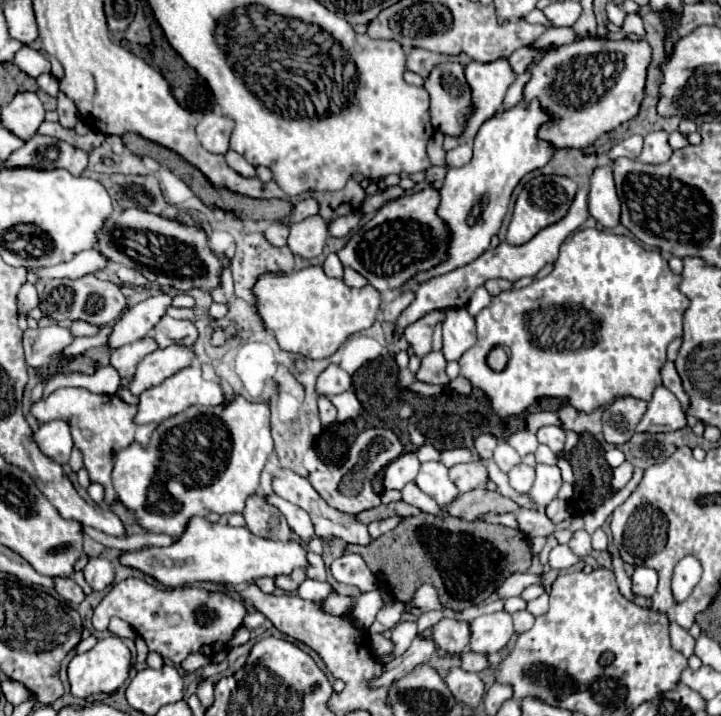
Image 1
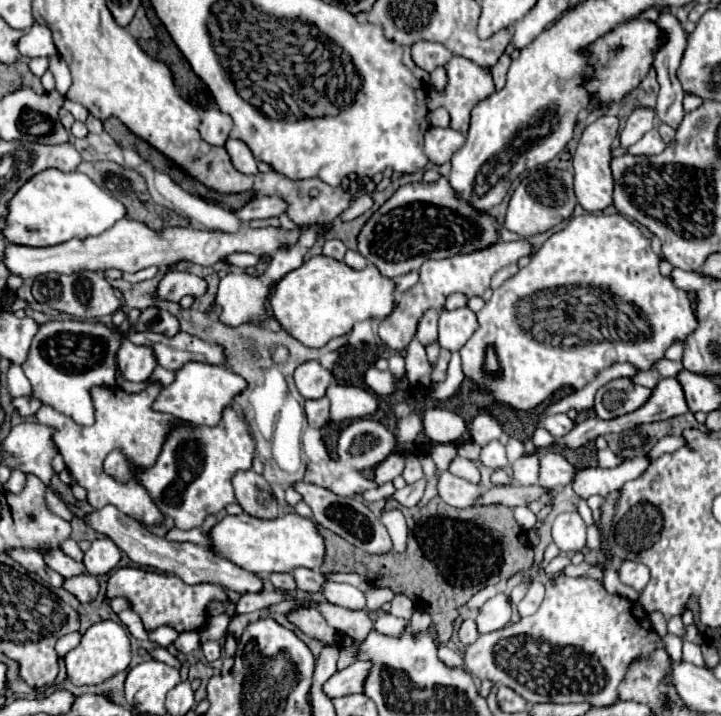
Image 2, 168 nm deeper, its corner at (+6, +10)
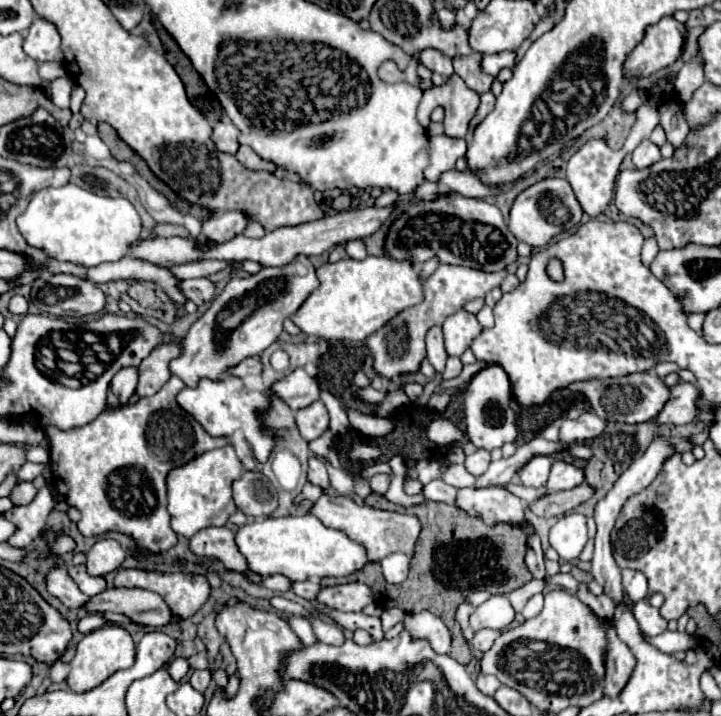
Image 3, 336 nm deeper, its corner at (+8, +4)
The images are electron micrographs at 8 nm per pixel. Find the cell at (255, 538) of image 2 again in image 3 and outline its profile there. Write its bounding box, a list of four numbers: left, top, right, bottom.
[236,516,370,582]

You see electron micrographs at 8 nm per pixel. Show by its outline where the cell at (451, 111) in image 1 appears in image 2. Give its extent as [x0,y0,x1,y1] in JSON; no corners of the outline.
[430,66,448,92]

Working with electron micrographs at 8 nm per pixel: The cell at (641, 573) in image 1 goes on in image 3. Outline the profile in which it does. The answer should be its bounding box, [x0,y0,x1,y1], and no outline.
[622,570,648,604]

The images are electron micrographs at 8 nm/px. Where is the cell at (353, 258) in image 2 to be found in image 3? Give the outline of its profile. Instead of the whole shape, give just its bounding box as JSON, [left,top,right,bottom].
[346,240,368,260]

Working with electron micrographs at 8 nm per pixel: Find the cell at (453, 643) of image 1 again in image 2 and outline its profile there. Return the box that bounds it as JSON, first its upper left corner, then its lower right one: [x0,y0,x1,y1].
[458,618,478,644]

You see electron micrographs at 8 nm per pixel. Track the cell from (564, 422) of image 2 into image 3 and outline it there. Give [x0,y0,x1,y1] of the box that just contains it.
[560,410,606,442]

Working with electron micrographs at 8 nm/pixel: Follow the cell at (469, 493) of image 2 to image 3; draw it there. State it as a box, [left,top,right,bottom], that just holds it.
[456,486,524,526]

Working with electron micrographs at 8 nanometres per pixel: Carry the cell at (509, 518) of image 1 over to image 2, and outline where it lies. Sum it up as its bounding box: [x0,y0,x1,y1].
[514,506,537,531]

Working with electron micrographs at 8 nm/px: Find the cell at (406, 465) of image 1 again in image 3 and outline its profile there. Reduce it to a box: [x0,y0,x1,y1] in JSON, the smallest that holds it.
[370,474,390,494]

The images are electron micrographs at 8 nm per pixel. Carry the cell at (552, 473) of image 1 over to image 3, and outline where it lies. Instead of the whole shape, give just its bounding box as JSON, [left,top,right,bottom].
[546,460,584,492]

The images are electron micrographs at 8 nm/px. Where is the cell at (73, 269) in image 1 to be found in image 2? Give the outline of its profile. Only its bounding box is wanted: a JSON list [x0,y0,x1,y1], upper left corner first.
[4,220,298,278]

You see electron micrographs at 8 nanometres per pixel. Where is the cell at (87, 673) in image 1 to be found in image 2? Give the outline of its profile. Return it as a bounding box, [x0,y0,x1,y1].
[66,620,130,686]

